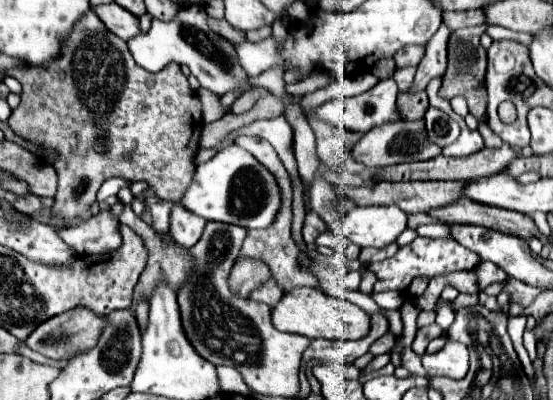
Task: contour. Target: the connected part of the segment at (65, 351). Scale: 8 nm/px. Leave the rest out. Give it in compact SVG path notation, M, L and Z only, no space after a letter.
M81 306L75 308L75 310L69 310L67 314L59 314L55 318L49 318L47 322L39 324L31 334L29 338L25 340L25 344L35 350L35 352L41 352L45 354L47 358L53 358L53 360L69 360L71 356L75 356L79 350L85 350L89 346L93 346L99 338L99 330L103 328L103 322L105 322L105 316L103 318L95 318L91 314L91 310L83 310Z

